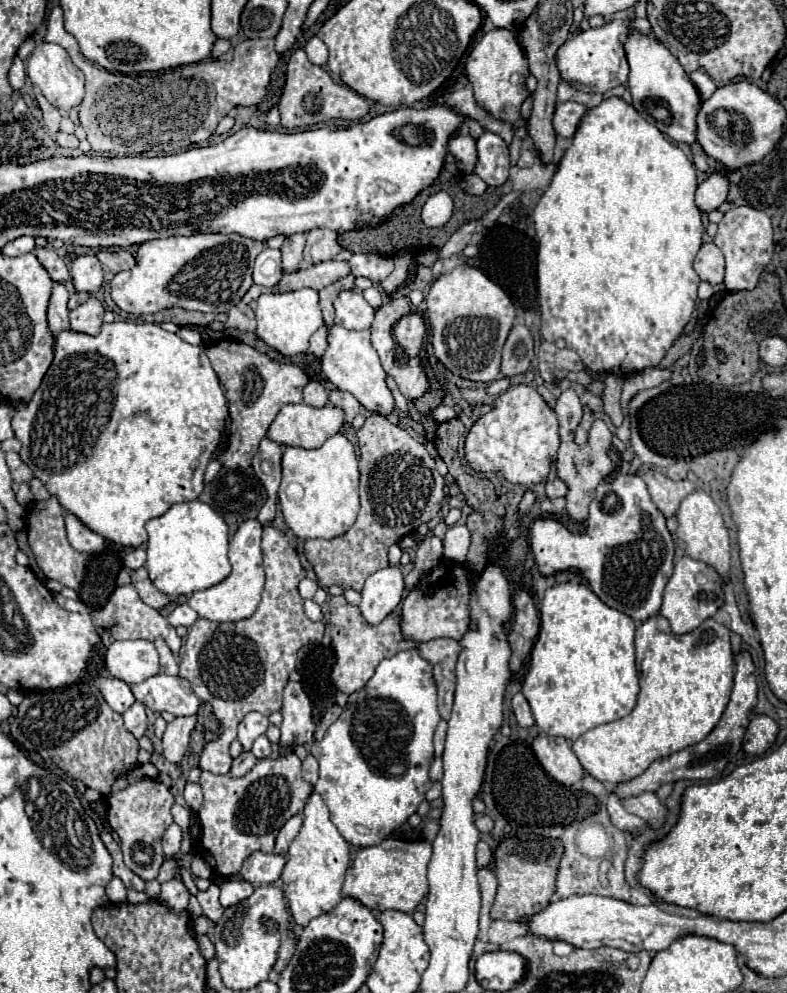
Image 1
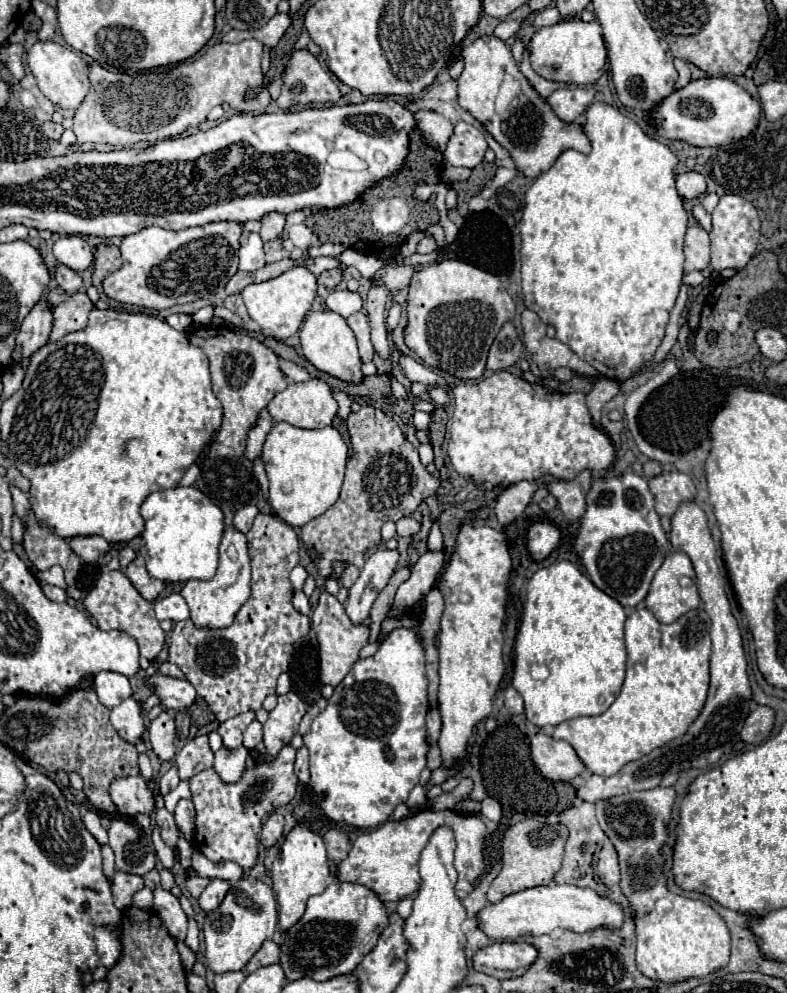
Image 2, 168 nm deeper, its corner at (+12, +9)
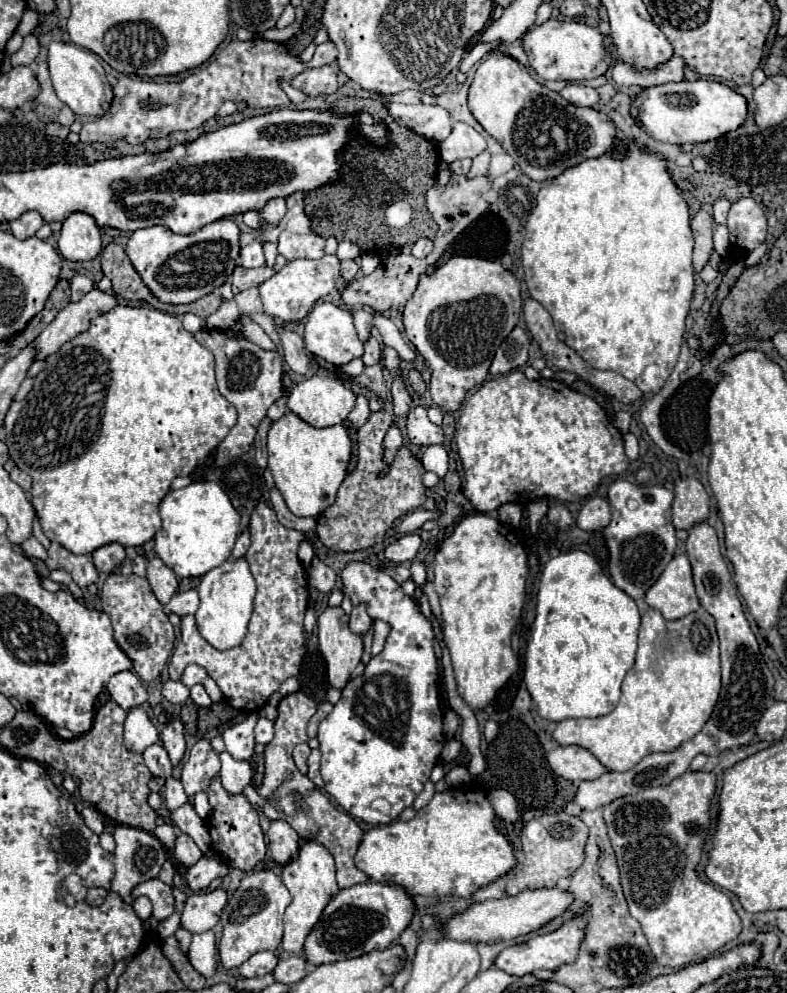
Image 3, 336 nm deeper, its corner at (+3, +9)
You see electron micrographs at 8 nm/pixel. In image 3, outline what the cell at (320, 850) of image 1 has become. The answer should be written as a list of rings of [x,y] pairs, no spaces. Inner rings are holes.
[[[305,841],[299,849],[299,855],[291,859],[289,863],[283,865],[283,883],[289,889],[293,901],[285,911],[283,925],[285,925],[285,935],[283,935],[283,949],[289,953],[299,953],[303,949],[303,941],[307,933],[313,929],[313,925],[319,921],[327,901],[331,895],[339,891],[339,885],[335,881],[335,861],[329,849],[325,845],[315,843],[315,841]]]

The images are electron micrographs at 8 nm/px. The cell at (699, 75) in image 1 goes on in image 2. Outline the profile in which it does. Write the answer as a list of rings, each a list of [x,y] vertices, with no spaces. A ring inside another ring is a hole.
[[[674,59],[674,67],[678,71],[678,79],[676,79],[676,87],[684,87],[688,81],[690,81],[690,69],[684,61],[680,59]]]

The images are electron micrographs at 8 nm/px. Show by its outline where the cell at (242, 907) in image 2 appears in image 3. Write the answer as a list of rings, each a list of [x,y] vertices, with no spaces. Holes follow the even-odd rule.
[[[273,871],[247,873],[221,913],[223,925],[223,935],[219,941],[221,965],[225,969],[237,969],[259,951],[265,949],[275,951],[283,937],[283,913],[289,903],[291,895],[279,875],[275,875]]]

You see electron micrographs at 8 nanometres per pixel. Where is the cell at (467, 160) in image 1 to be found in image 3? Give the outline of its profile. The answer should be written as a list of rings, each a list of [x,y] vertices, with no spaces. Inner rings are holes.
[[[391,103],[389,113],[393,115],[393,119],[399,125],[423,135],[433,145],[441,145],[449,137],[451,129],[453,129],[449,111],[439,107],[439,105]]]

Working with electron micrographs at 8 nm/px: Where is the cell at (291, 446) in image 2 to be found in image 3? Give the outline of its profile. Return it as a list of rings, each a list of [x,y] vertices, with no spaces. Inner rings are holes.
[[[295,413],[283,415],[269,429],[269,469],[289,511],[297,517],[319,517],[333,505],[351,461],[351,439],[343,425],[315,429]]]

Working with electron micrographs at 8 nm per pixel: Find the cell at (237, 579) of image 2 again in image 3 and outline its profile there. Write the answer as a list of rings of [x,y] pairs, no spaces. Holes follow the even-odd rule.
[[[245,557],[227,559],[221,567],[205,573],[197,587],[201,605],[195,613],[199,633],[215,647],[215,649],[231,649],[239,645],[247,633],[247,623],[253,611],[253,599],[257,593],[255,579],[249,569],[249,561]]]

